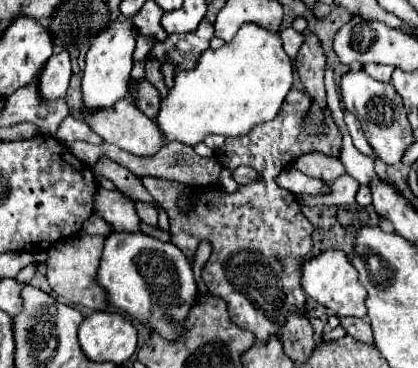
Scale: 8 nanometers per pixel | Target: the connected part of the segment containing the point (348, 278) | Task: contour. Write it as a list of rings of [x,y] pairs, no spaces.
[[[329,250],[319,256],[309,258],[303,264],[303,276],[301,276],[301,286],[305,294],[309,294],[315,302],[323,304],[325,308],[333,310],[337,316],[359,316],[365,318],[365,288],[357,280],[357,270],[349,262],[347,254],[341,250]]]

